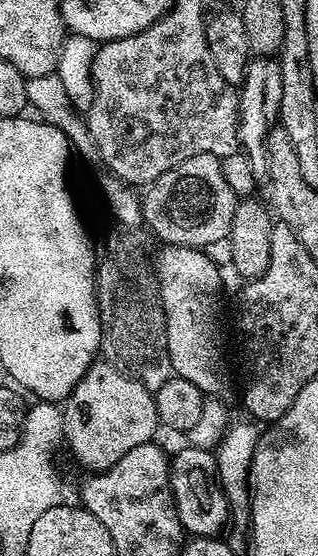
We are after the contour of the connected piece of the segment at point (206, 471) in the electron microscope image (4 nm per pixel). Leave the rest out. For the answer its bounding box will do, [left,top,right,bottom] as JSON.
[169,446,230,537]

